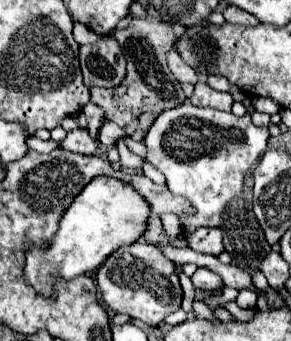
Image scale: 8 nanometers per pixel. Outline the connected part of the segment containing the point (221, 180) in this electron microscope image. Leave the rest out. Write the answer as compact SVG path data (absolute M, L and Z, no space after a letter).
M183 103L179 107L167 109L165 113L161 113L157 117L157 121L151 125L151 129L147 131L147 135L143 139L143 143L147 147L145 161L151 163L155 169L159 169L167 177L167 181L169 181L167 187L173 195L181 195L193 205L195 211L191 215L179 217L183 233L191 233L197 227L219 227L221 225L223 213L227 211L231 201L243 193L247 171L265 153L267 141L269 141L267 127L255 127L251 123L249 115L237 117L233 113L215 111L215 109L201 109L191 103Z

